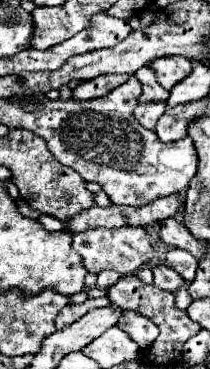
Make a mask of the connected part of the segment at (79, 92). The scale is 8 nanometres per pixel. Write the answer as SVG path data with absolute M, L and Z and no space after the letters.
M106 74L106 76L98 76L94 80L80 82L72 90L72 98L74 100L94 100L94 98L100 98L100 96L108 94L110 90L114 90L116 86L120 86L126 80L128 80L126 74Z

